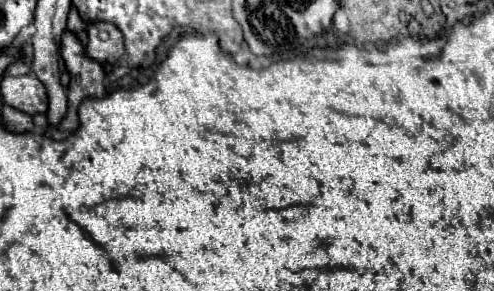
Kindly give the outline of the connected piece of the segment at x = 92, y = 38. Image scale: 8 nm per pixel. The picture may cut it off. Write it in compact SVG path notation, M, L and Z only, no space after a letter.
M93 23L89 25L89 43L87 43L87 55L99 63L115 65L119 57L125 53L123 35L121 31L111 23Z

